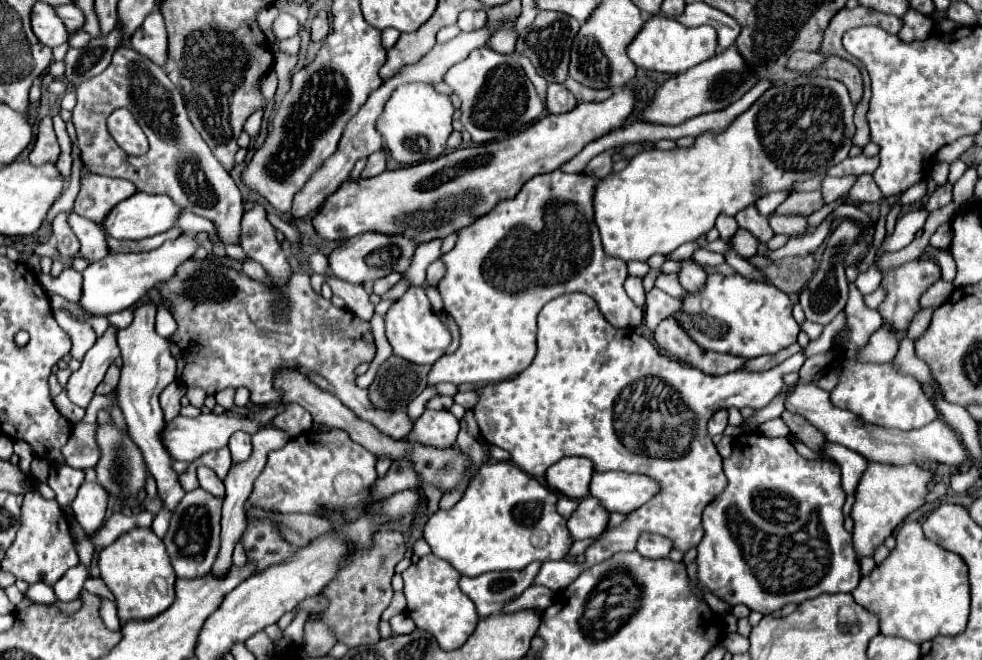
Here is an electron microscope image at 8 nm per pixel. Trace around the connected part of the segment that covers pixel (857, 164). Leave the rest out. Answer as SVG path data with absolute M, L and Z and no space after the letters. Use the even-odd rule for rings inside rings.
M858 155L858 157L848 157L834 169L828 169L830 177L844 177L844 175L864 175L864 173L874 173L878 167L878 157L868 157L868 155Z

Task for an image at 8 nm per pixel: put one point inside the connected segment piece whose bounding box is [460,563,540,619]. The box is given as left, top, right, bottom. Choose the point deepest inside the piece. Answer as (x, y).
(490, 592)

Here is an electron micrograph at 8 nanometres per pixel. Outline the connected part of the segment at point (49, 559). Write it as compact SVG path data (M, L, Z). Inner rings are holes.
M28 491L24 495L24 503L22 503L20 533L18 533L16 541L12 543L12 547L8 549L8 553L2 561L2 569L4 571L10 569L8 573L12 573L16 579L22 579L26 583L44 581L48 585L54 585L70 567L76 567L78 563L80 563L80 559L72 545L68 519L66 519L64 511L60 509L60 505L56 501L44 499L38 491Z

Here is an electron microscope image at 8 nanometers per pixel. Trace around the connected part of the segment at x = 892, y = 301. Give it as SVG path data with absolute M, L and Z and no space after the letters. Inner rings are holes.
M918 259L884 273L882 285L886 287L886 301L878 307L880 313L884 313L884 323L892 325L892 329L896 331L906 331L910 325L910 319L920 311L920 303L918 303L920 295L938 279L940 279L940 267L930 259Z

